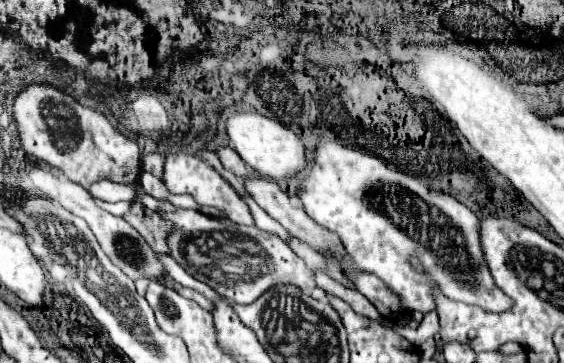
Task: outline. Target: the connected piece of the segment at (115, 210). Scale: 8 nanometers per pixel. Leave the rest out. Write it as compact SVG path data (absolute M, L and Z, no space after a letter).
M96 198L95 203L105 211L118 217L123 217L130 209L130 203L128 202L108 203Z

